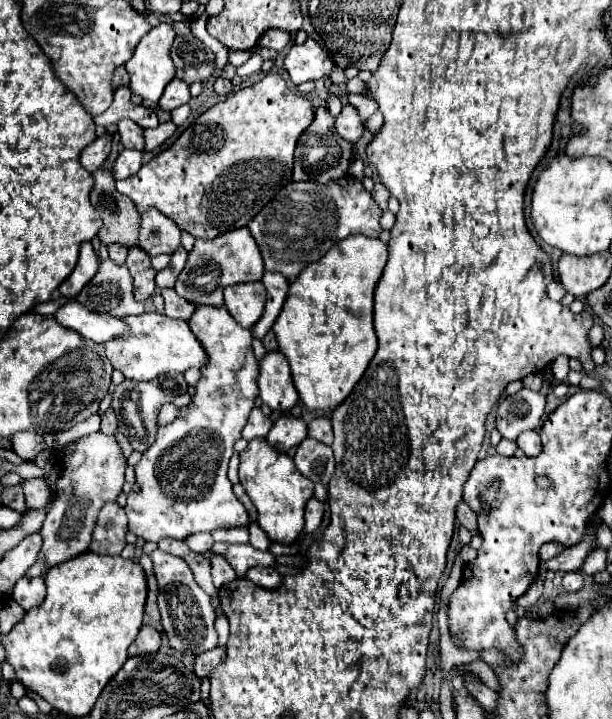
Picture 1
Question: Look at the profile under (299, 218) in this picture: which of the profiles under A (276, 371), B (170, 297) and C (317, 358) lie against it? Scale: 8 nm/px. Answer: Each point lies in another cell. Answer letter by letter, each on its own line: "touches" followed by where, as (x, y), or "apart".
A: apart
B: apart
C: touches (331, 248)

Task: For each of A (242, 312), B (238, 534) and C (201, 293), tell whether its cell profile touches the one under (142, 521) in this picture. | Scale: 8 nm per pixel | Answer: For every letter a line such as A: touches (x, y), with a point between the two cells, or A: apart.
A: touches (235, 320)
B: touches (229, 528)
C: touches (210, 305)

